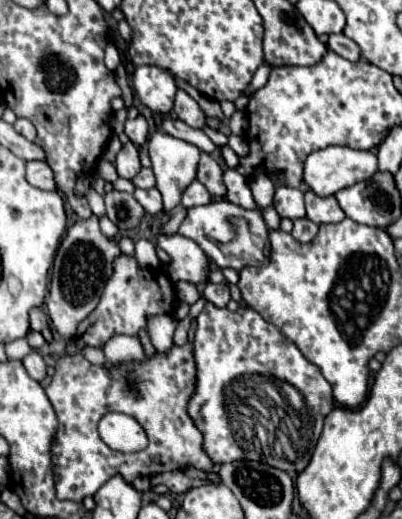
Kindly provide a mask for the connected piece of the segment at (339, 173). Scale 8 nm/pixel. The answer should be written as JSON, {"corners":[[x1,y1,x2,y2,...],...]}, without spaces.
{"corners":[[329,145,325,149,313,151,305,159,305,183,311,187,321,197,335,195,337,191,351,187,359,181,367,181,377,173,377,157,371,151,361,151,361,149,351,149,347,145]]}

